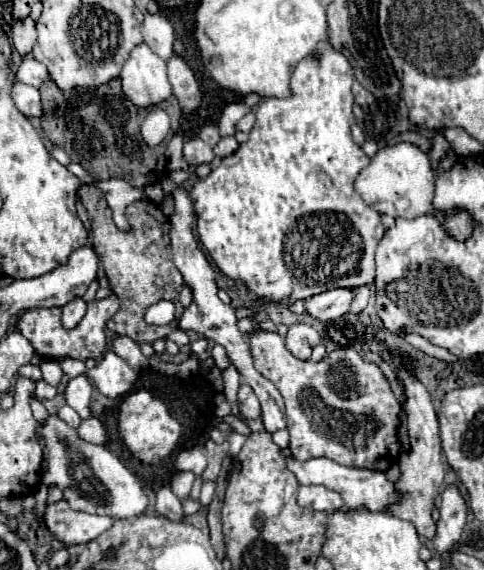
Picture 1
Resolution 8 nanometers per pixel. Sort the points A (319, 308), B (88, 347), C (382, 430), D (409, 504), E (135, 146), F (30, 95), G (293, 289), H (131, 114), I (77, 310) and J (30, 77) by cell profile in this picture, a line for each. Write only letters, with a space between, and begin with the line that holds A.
A
B
C
D
E H
F
G
I
J

